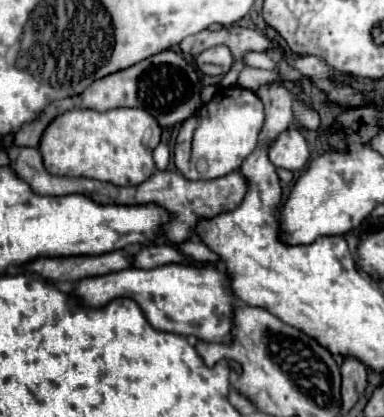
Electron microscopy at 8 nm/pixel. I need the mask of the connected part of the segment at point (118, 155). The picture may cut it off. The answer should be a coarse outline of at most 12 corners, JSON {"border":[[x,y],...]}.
{"border":[[74,108],[46,126],[54,176],[138,186],[162,128],[142,108]]}

